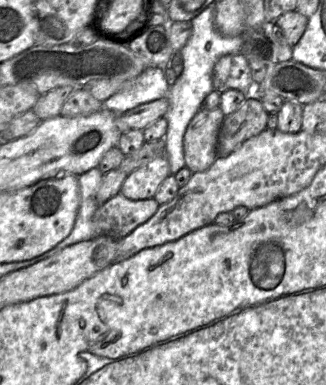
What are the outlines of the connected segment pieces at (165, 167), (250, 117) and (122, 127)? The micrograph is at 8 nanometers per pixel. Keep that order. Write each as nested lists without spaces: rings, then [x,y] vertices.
[[[166,155],[158,156],[127,175],[120,193],[130,200],[153,198],[169,175],[171,173]]]
[[[248,95],[236,111],[225,116],[218,135],[217,156],[228,156],[244,141],[267,129],[267,119],[260,98]]]
[[[167,97],[140,104],[123,114],[117,114],[115,123],[121,133],[131,129],[143,130],[159,118],[163,118],[168,110]]]

